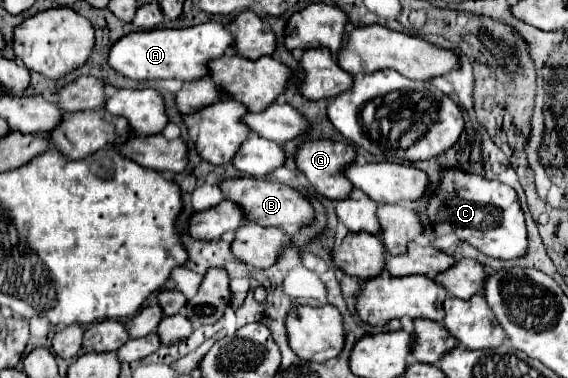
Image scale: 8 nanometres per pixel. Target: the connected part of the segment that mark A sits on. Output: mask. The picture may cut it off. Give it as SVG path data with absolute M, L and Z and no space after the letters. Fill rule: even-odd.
M220 22L190 28L160 28L132 32L112 44L108 66L132 80L198 80L206 76L206 62L220 58L232 46L232 34Z

